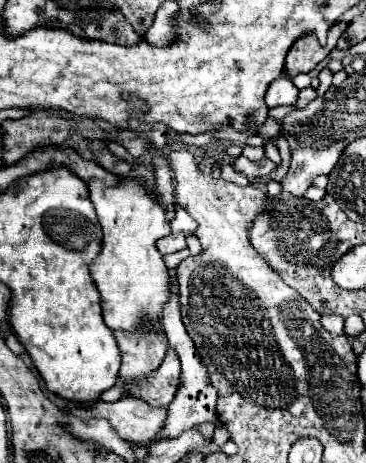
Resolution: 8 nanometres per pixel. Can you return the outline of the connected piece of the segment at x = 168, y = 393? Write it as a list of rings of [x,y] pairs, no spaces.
[[[168,349],[162,365],[154,373],[150,373],[150,377],[146,377],[146,381],[142,381],[142,385],[128,383],[126,393],[130,397],[138,397],[154,407],[170,405],[170,401],[176,395],[178,379],[180,379],[180,359],[174,349]]]

